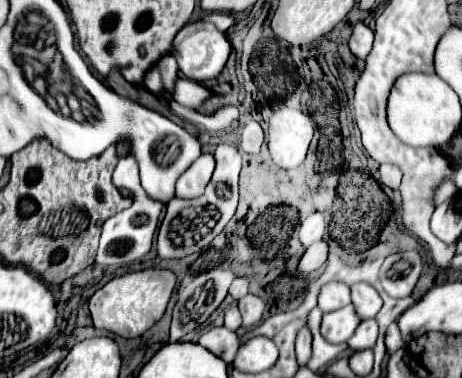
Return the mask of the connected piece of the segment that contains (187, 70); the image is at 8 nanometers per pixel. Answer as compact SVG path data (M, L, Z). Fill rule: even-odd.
M191 22L175 36L171 54L187 78L205 82L223 70L231 44L211 22Z

